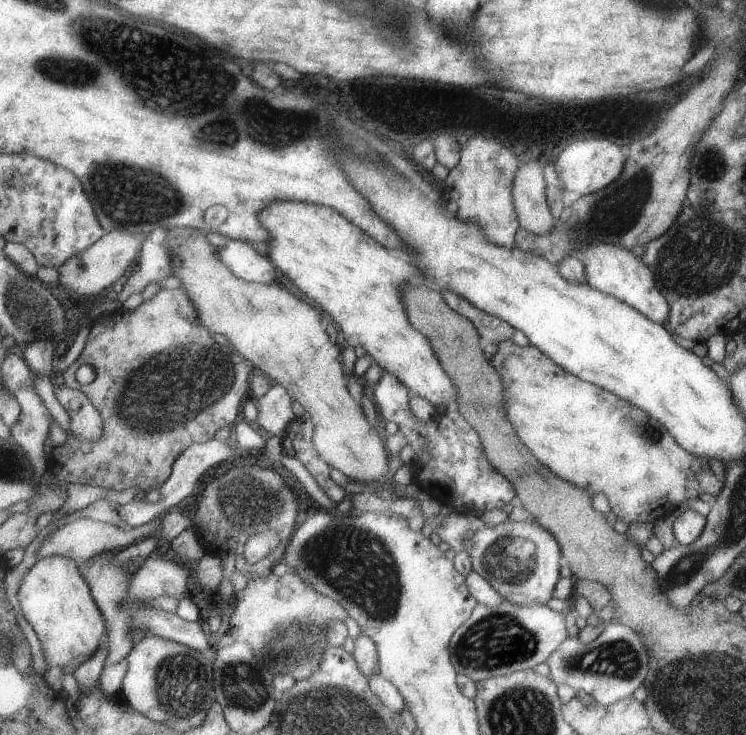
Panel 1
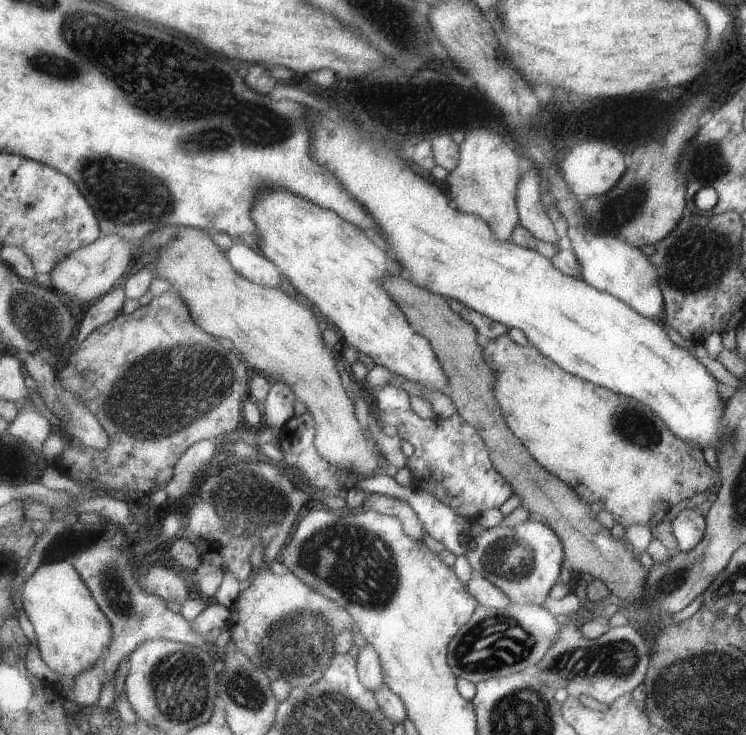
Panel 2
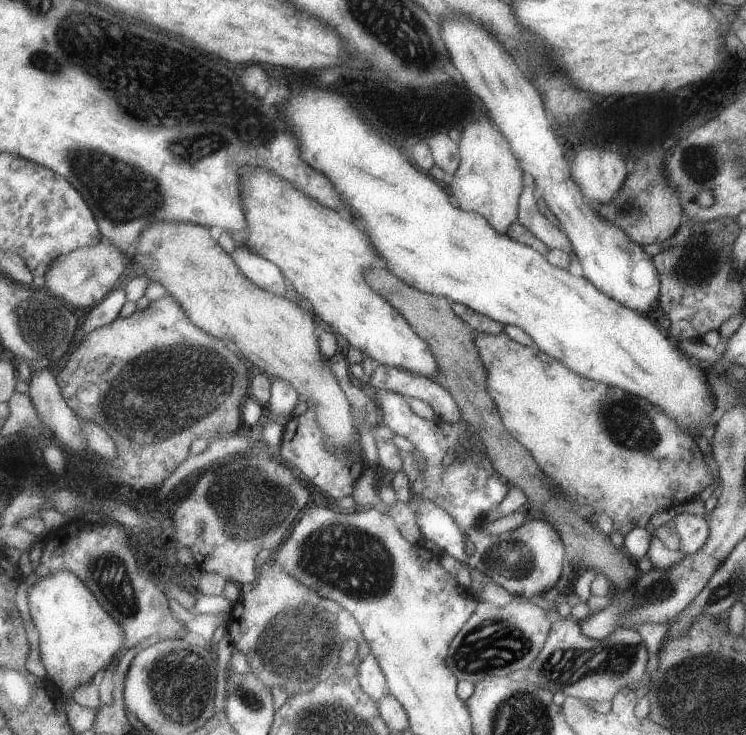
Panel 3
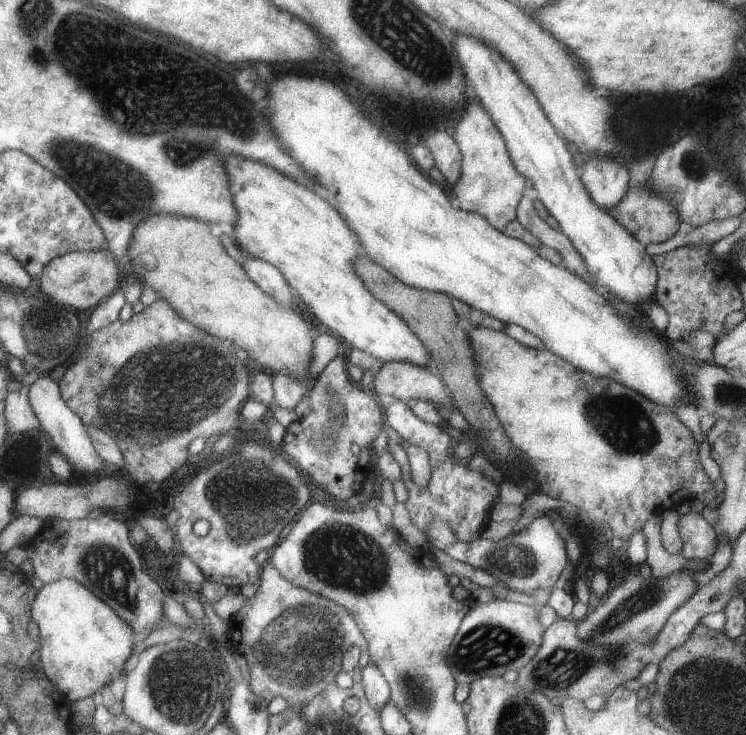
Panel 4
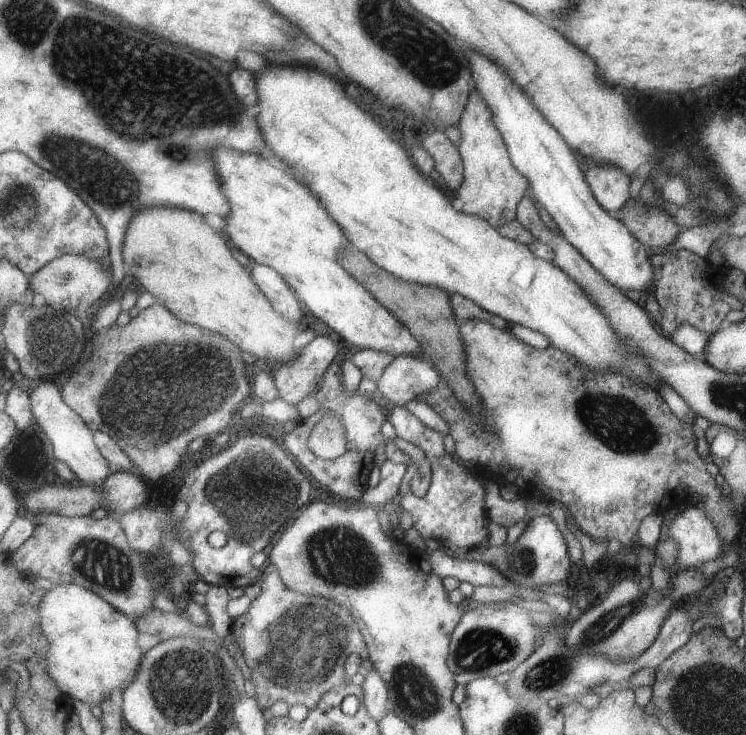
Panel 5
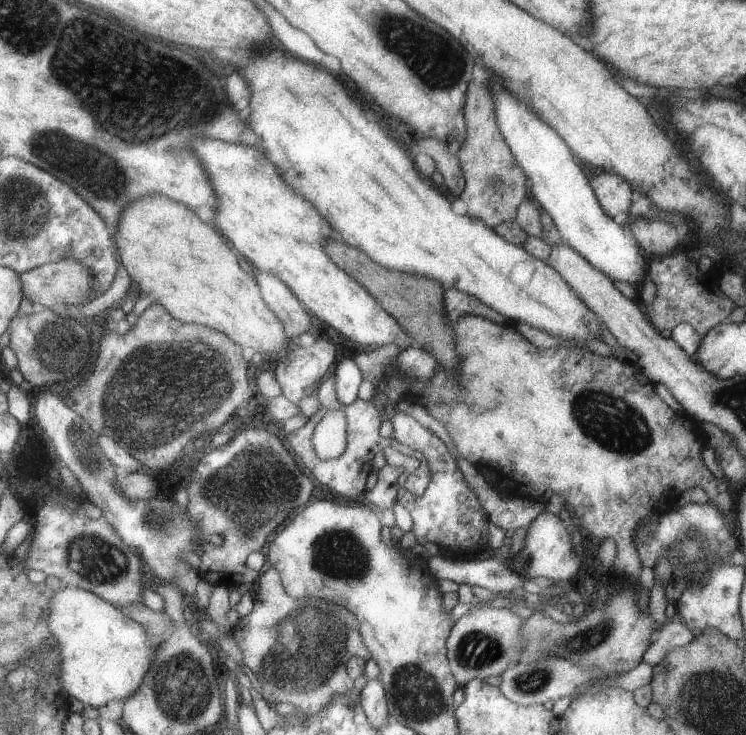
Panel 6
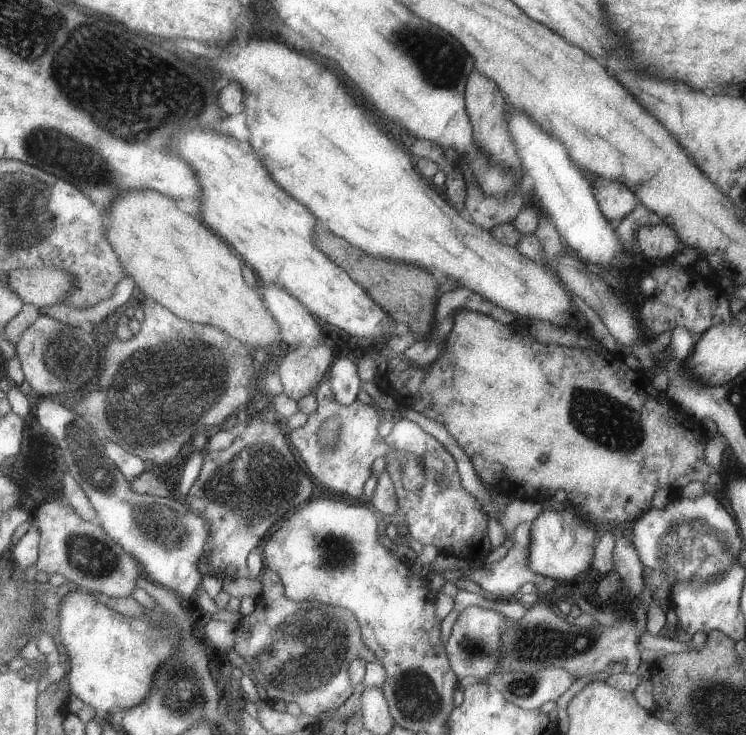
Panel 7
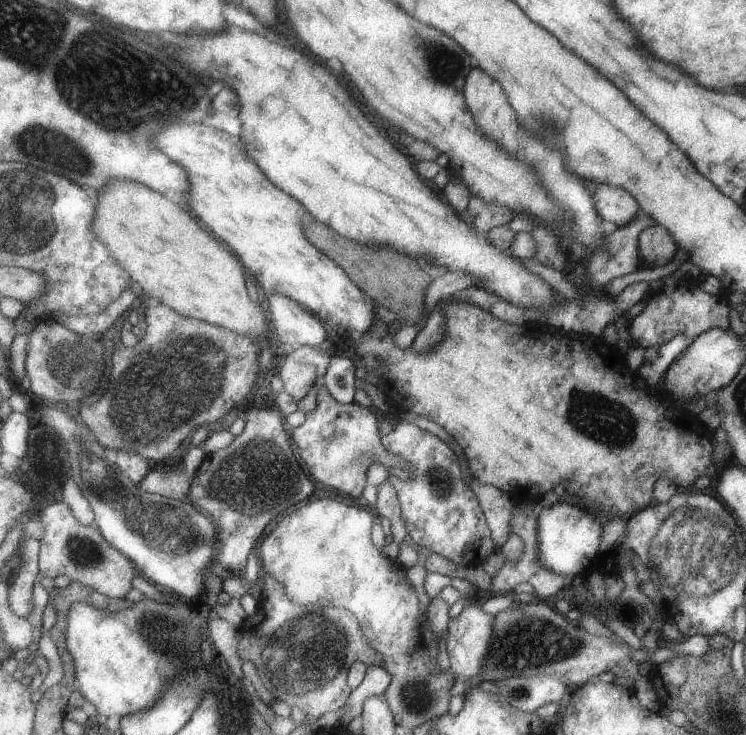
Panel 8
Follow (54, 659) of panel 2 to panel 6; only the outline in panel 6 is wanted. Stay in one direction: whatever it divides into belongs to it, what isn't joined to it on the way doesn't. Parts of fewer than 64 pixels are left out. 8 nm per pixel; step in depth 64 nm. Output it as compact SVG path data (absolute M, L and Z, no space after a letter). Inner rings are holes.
M74 585L55 592L48 613L48 629L53 632L56 650L61 656L59 668L50 667L50 670L59 675L63 688L71 697L81 701L84 706L90 705L98 709L107 706L111 700L125 701L141 690L141 682L145 680L157 656L158 648L158 646L149 646L152 636L147 634L145 626L141 626L139 622L124 614L122 609L106 602L97 594Z

